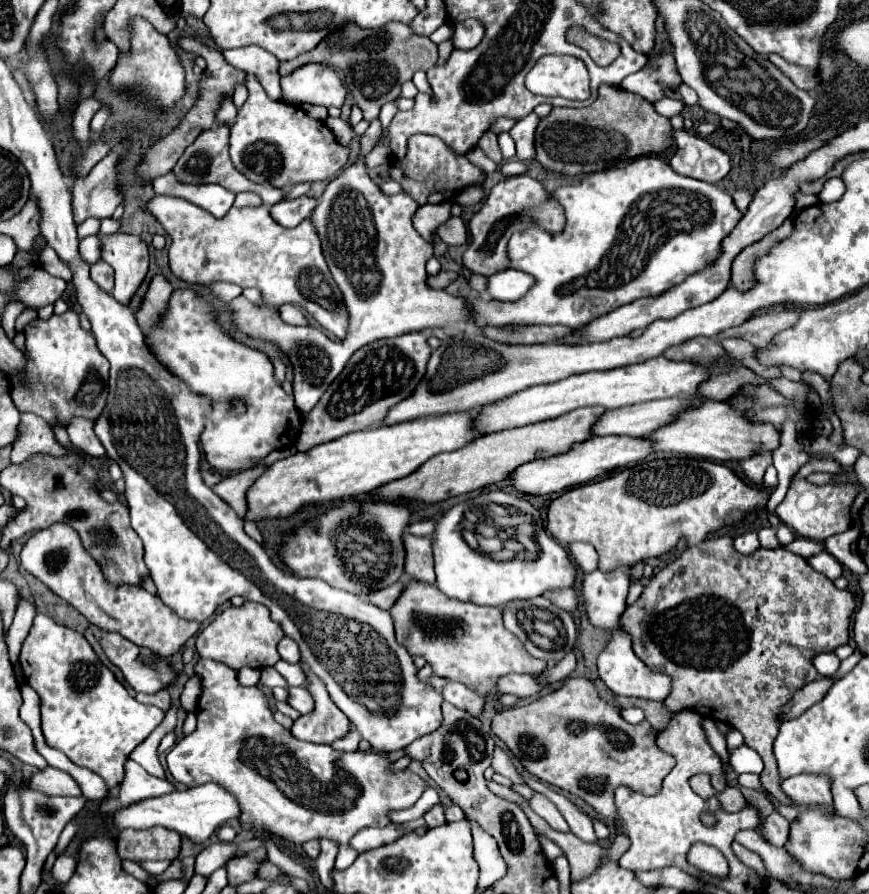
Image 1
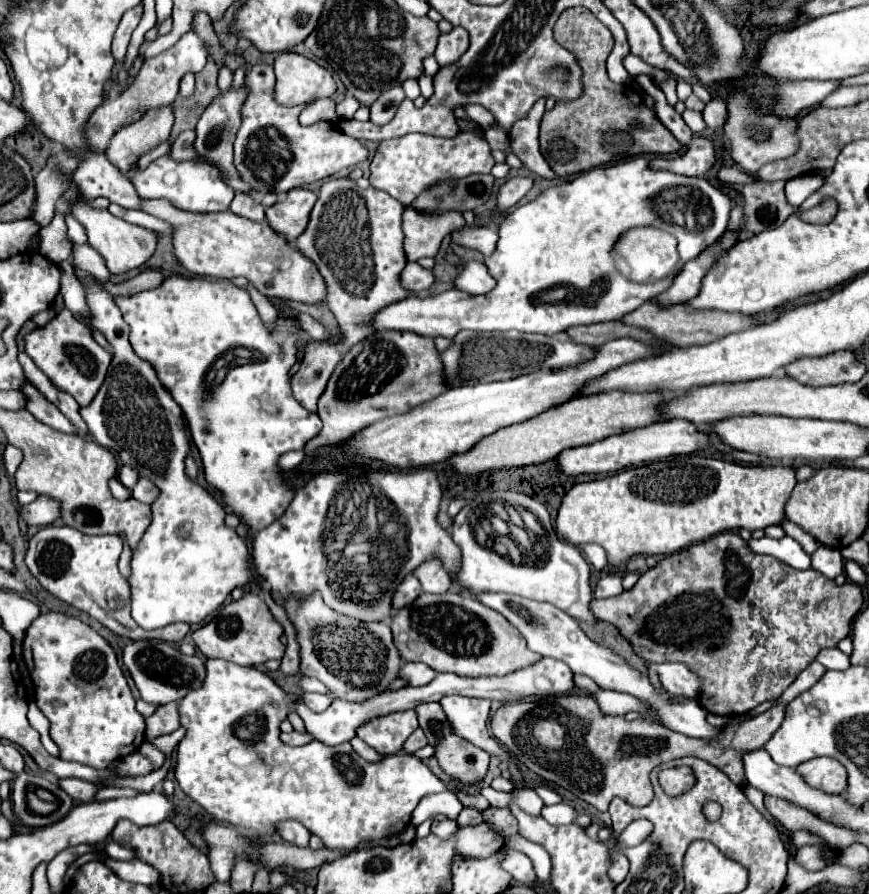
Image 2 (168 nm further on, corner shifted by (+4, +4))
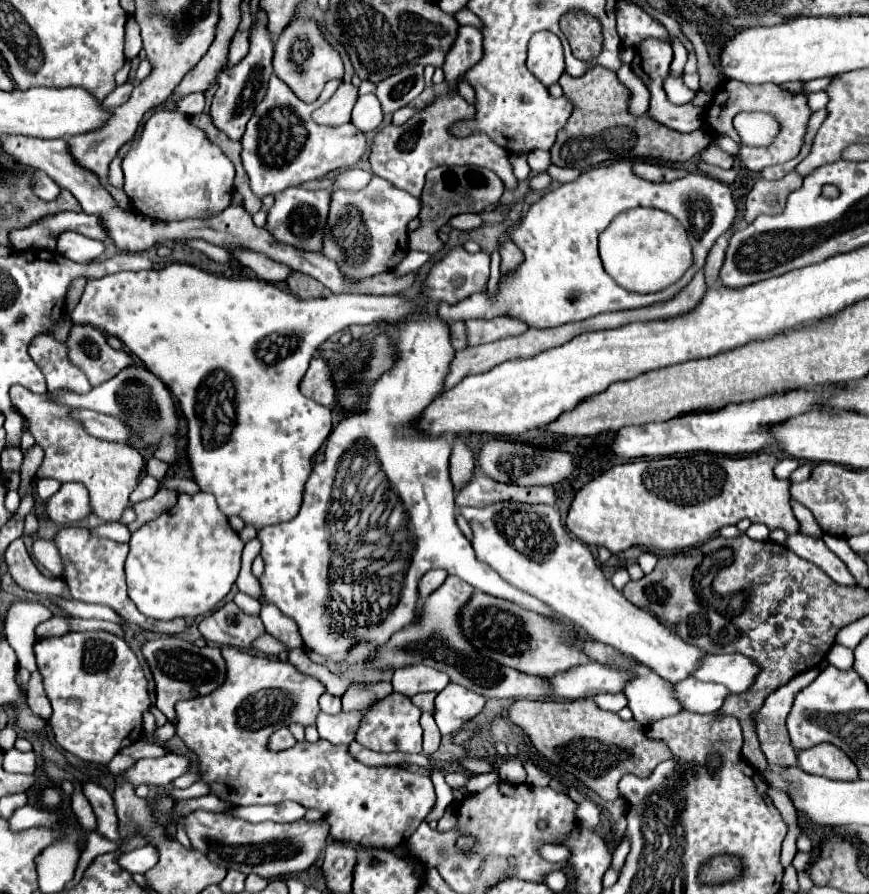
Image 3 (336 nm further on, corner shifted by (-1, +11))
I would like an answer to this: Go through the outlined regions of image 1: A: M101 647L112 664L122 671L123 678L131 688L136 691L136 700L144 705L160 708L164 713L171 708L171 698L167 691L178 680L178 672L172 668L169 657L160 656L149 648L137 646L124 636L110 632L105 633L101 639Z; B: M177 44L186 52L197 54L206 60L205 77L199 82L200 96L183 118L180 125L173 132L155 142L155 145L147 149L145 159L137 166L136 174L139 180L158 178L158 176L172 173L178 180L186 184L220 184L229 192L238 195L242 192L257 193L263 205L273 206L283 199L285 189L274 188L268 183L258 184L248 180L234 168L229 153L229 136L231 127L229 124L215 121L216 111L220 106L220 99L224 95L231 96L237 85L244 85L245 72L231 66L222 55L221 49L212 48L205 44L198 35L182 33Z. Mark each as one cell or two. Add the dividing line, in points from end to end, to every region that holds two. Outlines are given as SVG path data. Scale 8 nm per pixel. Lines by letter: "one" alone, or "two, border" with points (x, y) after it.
A: two, border (166, 690), (161, 689), (153, 693), (136, 693)
B: two, border (215, 121), (185, 149), (171, 170), (172, 172)

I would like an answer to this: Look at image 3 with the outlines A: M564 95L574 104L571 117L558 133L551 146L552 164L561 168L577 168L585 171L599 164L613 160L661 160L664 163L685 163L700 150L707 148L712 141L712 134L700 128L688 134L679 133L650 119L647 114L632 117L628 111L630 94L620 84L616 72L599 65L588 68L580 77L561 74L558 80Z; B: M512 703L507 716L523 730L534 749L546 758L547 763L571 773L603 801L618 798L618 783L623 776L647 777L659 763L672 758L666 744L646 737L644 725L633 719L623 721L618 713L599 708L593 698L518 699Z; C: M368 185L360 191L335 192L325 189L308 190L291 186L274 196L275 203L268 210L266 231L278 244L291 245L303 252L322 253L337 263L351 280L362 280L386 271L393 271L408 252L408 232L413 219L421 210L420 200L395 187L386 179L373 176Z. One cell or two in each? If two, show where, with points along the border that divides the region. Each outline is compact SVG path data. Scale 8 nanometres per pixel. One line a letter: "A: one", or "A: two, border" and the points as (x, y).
A: one
B: one
C: two, border (332, 192), (325, 230), (322, 236), (322, 252)

